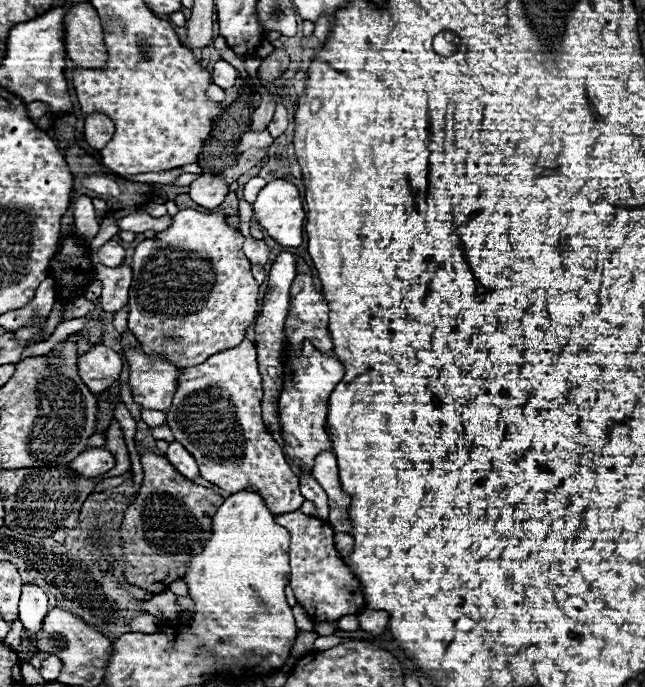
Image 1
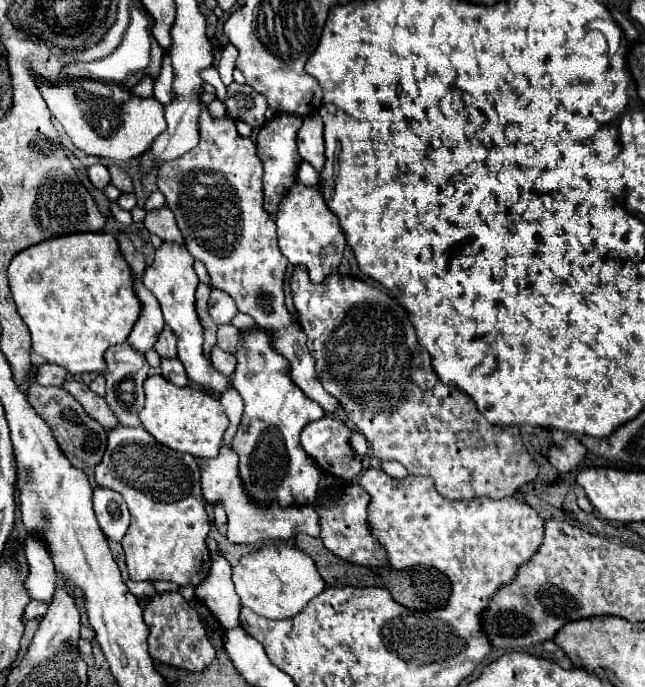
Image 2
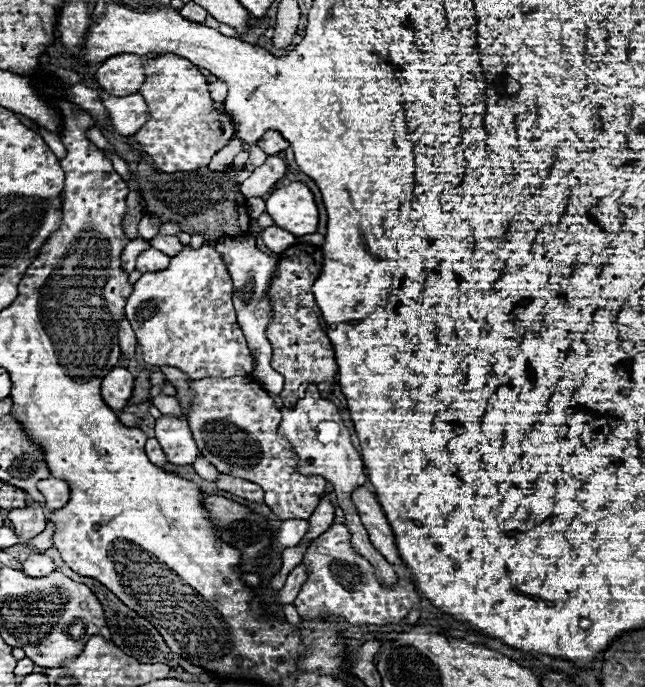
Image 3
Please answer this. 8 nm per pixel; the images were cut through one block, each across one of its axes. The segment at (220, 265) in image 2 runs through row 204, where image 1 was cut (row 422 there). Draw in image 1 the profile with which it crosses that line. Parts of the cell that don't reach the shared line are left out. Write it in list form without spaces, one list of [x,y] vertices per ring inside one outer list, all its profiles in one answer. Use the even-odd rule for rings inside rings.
[[[246,338],[240,346],[218,352],[210,356],[204,364],[180,370],[174,402],[170,406],[170,412],[166,414],[166,424],[172,428],[176,440],[196,458],[200,466],[200,476],[204,480],[216,484],[218,488],[228,490],[230,494],[254,486],[262,496],[264,504],[274,514],[294,512],[304,502],[304,496],[298,490],[298,476],[286,462],[278,442],[266,430],[260,416],[260,402],[262,402],[262,380],[256,362],[256,346]]]

